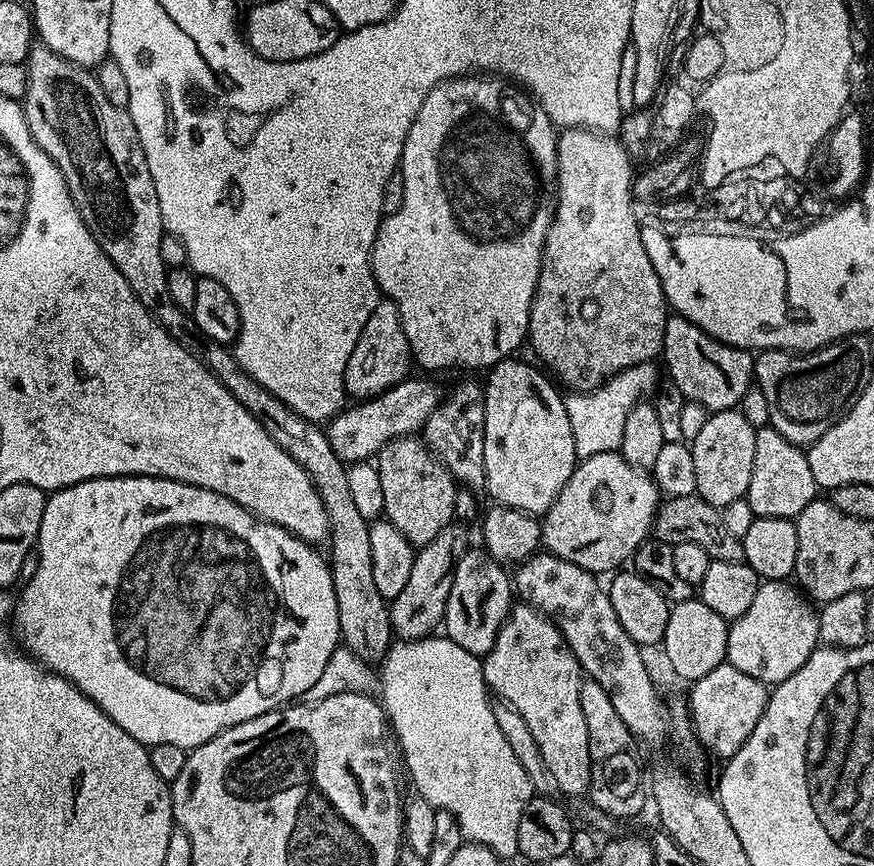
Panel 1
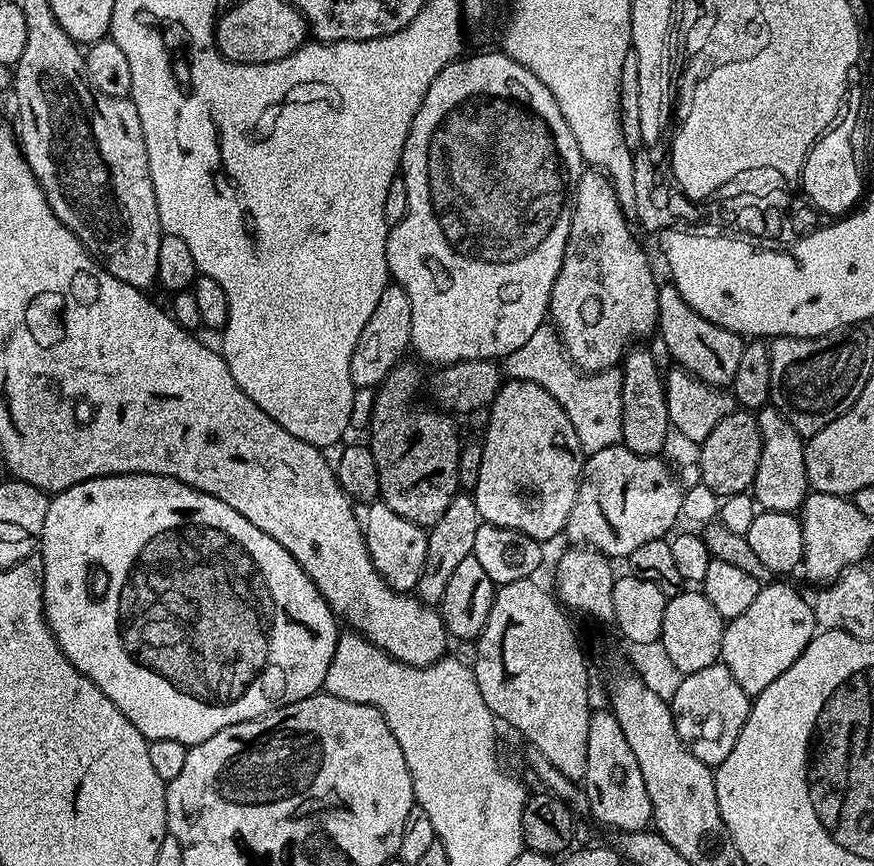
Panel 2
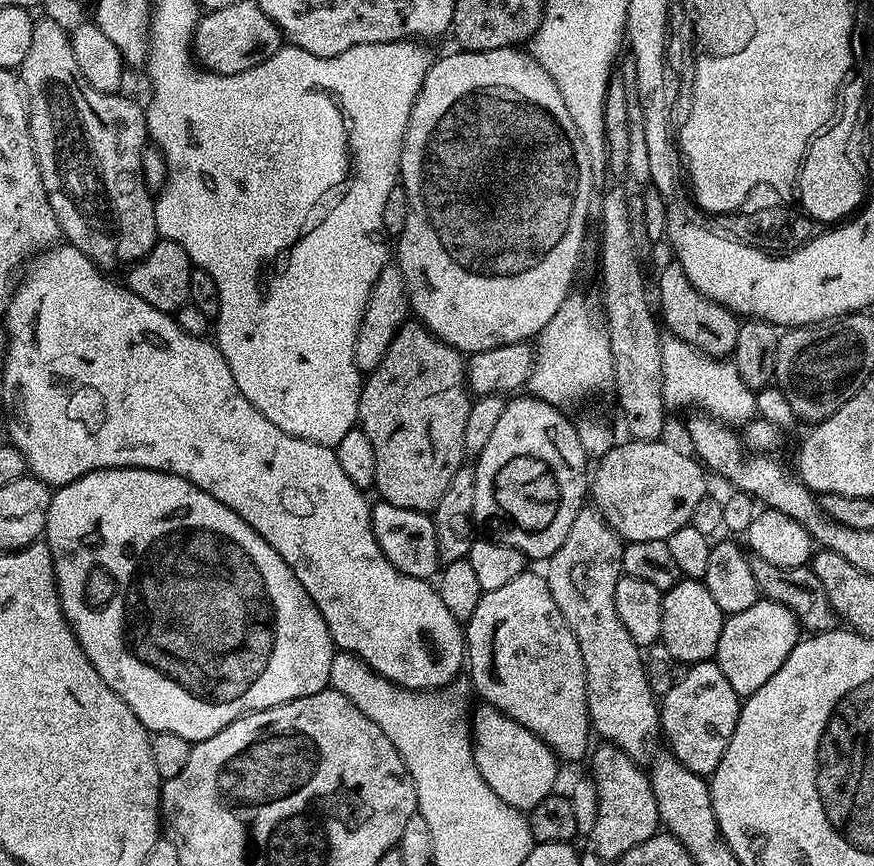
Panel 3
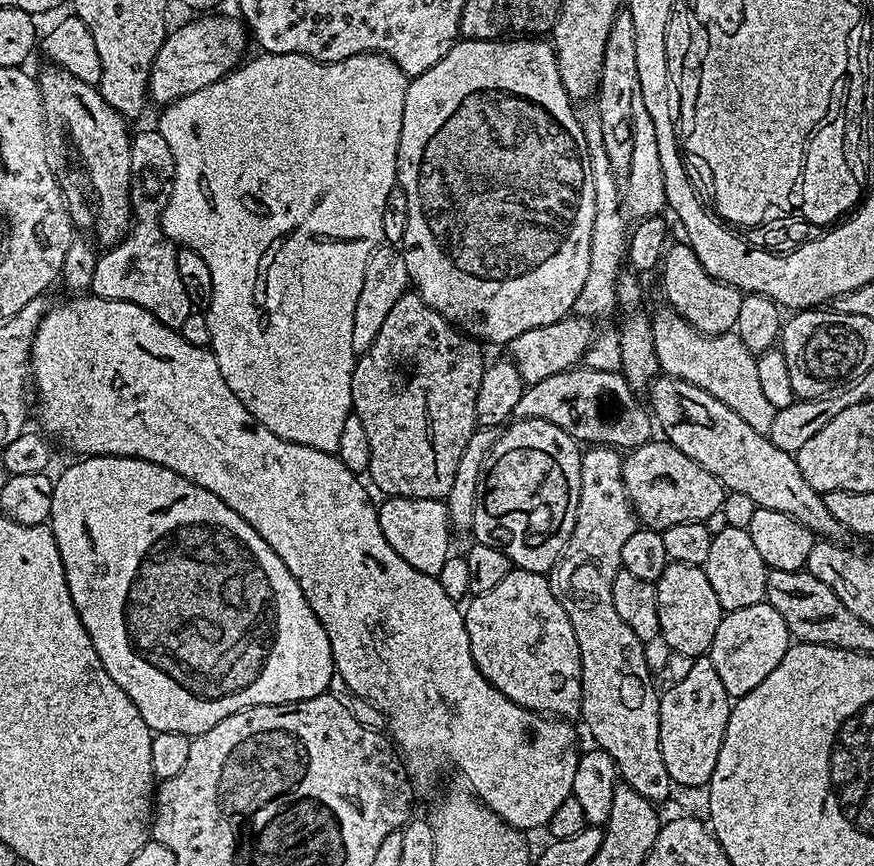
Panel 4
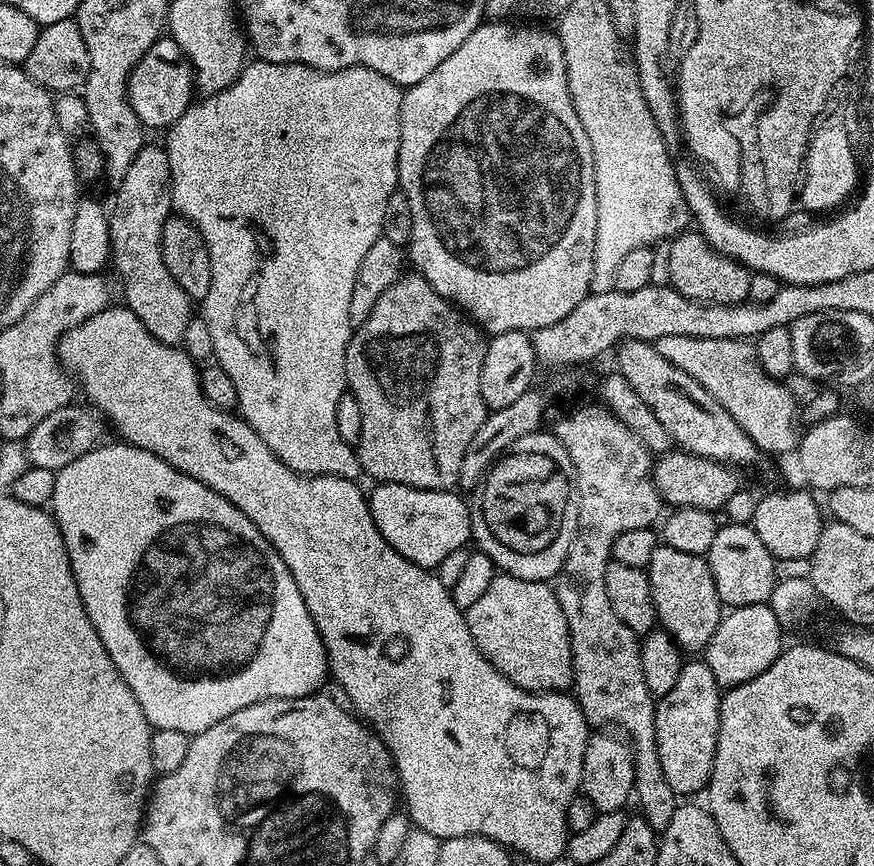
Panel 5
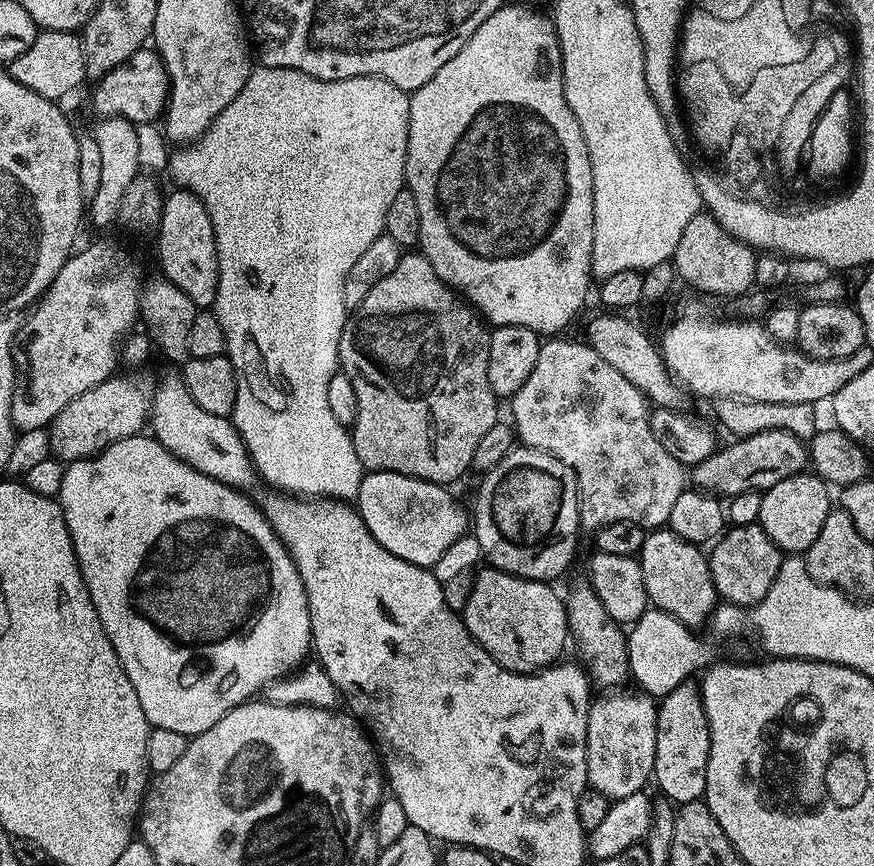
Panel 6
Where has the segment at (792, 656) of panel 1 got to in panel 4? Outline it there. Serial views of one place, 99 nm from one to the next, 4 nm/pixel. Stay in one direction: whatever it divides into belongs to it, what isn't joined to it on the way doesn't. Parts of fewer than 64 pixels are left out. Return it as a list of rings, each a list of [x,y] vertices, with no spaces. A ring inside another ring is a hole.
[[[766,600],[754,606],[746,606],[741,610],[725,613],[720,620],[714,642],[708,655],[714,663],[718,678],[722,679],[726,692],[734,699],[740,699],[754,690],[774,670],[788,652],[792,637],[780,616]]]

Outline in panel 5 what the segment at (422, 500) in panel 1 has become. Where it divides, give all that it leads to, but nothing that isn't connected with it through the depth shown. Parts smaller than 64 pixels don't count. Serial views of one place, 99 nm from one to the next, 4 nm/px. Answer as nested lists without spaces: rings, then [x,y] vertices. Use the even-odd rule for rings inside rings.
[[[412,270],[397,278],[394,286],[390,286],[390,290],[386,290],[386,294],[378,298],[368,320],[353,331],[346,350],[346,366],[344,367],[346,388],[358,402],[358,410],[362,410],[362,434],[359,442],[354,446],[354,451],[356,457],[360,459],[360,466],[365,477],[373,476],[373,481],[382,484],[401,484],[439,492],[455,489],[459,485],[466,446],[470,446],[474,434],[478,434],[478,426],[482,426],[482,422],[488,417],[490,411],[486,402],[482,402],[482,358],[486,358],[487,349],[488,340],[485,333],[455,304],[442,298],[442,294],[438,294],[438,290],[434,290],[434,286],[430,286],[430,282],[426,282],[426,278],[422,278],[419,272]]]

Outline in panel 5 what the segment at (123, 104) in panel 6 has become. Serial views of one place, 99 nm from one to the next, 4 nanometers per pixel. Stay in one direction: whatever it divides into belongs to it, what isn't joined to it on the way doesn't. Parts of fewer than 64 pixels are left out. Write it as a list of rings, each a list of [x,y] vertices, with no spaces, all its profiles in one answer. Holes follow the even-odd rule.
[[[161,35],[159,40],[146,50],[146,54],[134,66],[134,70],[128,79],[128,101],[134,106],[134,114],[138,114],[140,123],[145,129],[171,128],[178,118],[188,109],[194,93],[194,73],[192,63],[184,55],[184,51],[178,46],[178,42],[172,40],[171,35]]]

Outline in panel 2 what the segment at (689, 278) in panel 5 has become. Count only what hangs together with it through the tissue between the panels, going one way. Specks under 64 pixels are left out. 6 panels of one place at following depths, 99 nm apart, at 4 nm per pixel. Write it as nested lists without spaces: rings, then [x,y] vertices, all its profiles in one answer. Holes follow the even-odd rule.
[[[671,282],[660,284],[658,294],[658,337],[664,343],[664,348],[673,356],[675,363],[683,368],[689,376],[694,376],[704,384],[713,388],[727,389],[732,383],[734,374],[738,371],[738,362],[742,359],[745,337],[737,332],[726,330],[695,312],[678,294],[676,285]]]

